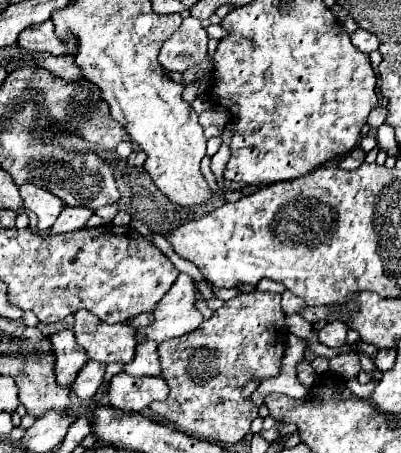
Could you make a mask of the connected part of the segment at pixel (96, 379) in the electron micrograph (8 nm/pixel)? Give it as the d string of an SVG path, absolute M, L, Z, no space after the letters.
M87 362L85 368L81 368L81 372L77 374L77 378L73 380L73 384L69 386L69 390L79 396L81 400L89 400L97 388L103 382L103 374L105 374L105 364L97 364L97 362Z

